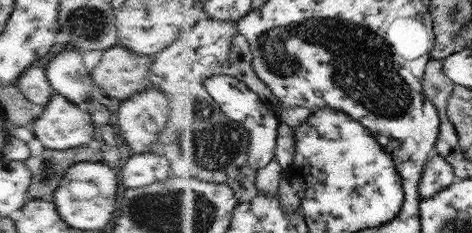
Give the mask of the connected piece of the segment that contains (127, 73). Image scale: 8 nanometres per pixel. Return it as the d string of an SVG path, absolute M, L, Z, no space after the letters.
M115 44L104 51L90 73L103 94L122 102L151 86L148 72L152 64L153 56L139 54Z

